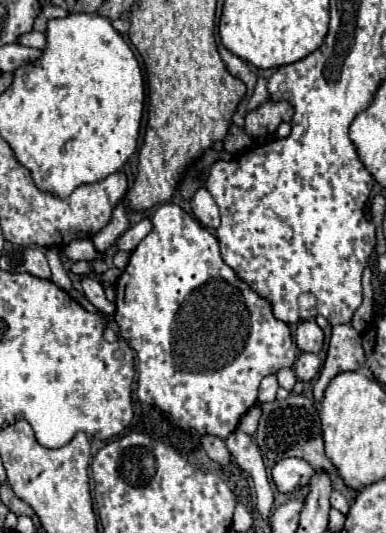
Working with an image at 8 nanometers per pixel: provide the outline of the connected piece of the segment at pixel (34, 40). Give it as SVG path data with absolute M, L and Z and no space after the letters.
M27 32L23 36L19 36L19 44L21 46L29 46L29 48L41 48L45 46L45 34L33 34L33 32Z

